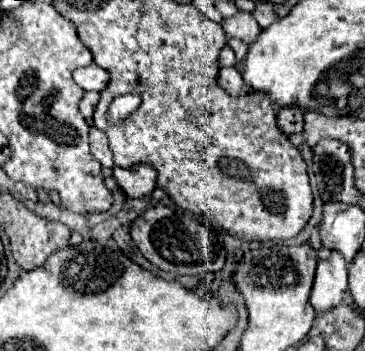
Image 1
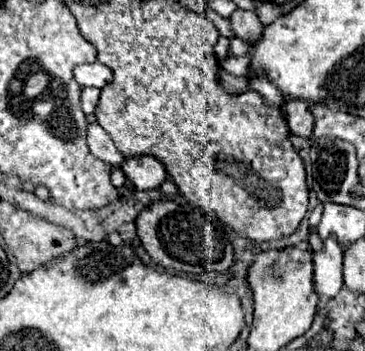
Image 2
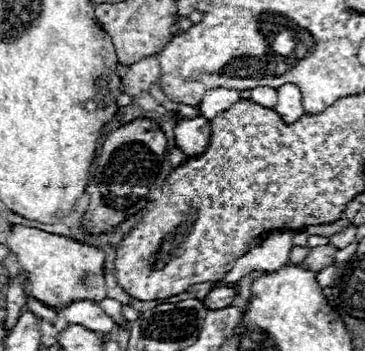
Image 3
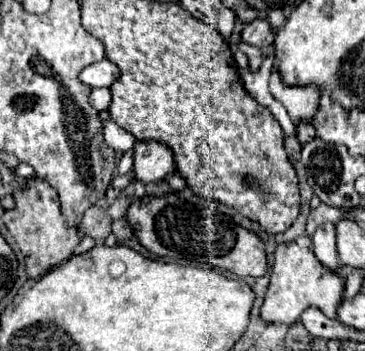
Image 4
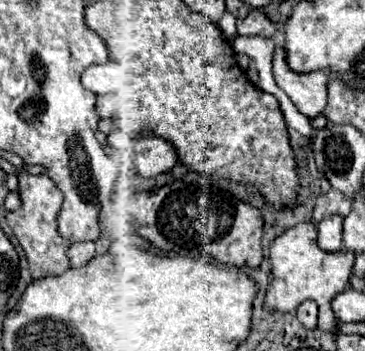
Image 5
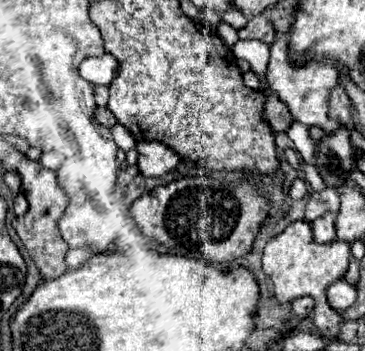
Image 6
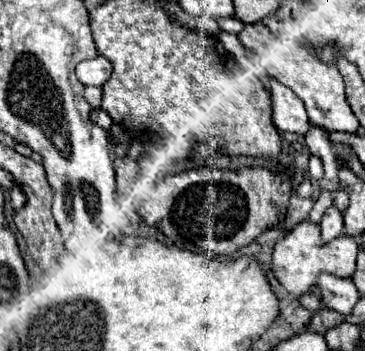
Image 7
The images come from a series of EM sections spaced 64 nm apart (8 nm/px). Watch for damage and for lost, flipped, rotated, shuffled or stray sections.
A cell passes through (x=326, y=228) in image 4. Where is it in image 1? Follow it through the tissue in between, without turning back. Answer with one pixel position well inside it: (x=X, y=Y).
(x=331, y=281)

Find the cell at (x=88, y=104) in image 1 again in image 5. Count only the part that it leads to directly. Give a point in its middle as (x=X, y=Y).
(x=106, y=105)

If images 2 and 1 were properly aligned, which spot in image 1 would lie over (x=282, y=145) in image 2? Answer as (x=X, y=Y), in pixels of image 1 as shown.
(x=281, y=143)

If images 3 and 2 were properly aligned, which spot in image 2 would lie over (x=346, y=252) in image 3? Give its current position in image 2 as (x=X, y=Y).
(x=240, y=1)

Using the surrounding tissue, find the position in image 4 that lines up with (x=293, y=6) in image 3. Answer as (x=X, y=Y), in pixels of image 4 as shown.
(x=1, y=83)

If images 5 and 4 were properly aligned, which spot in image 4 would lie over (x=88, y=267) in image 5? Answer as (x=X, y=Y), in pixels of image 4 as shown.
(x=84, y=260)

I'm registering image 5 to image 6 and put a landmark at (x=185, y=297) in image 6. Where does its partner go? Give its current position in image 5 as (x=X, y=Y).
(x=190, y=292)

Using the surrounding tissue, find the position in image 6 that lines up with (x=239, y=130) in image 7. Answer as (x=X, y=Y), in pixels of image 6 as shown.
(x=223, y=134)

